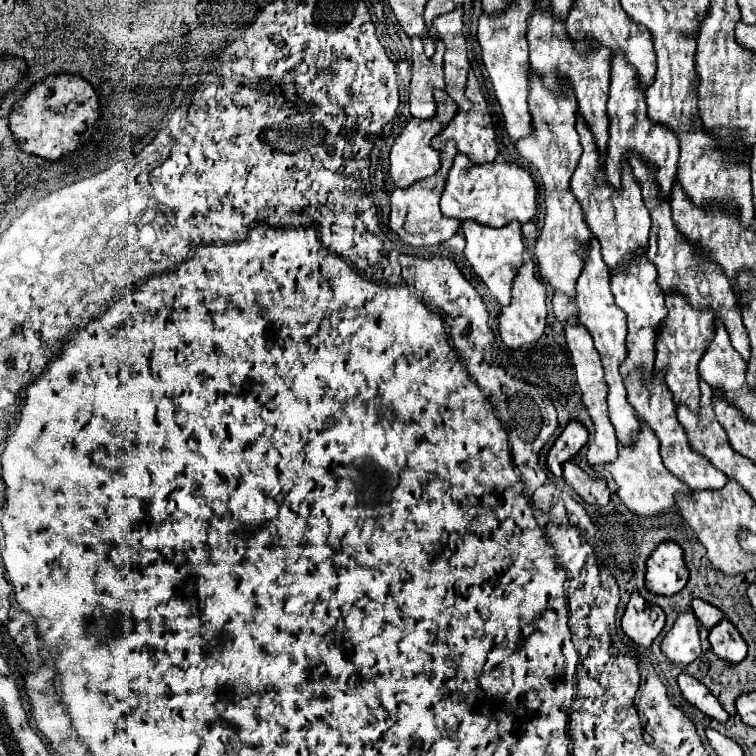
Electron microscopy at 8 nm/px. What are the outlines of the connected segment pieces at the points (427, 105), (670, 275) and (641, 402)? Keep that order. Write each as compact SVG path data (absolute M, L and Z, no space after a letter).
M413 38L413 76L409 86L409 104L413 118L431 118L435 114L433 90L445 88L443 82L443 52L445 46L441 40L435 42L437 50L433 58L423 54L423 44L419 38Z
M633 156L633 160L629 164L633 168L635 178L641 182L643 200L653 218L647 256L657 266L657 282L659 282L661 290L669 292L669 290L677 288L681 294L685 294L689 298L689 304L697 310L701 306L709 306L715 312L715 316L723 320L723 324L731 336L733 348L743 356L743 360L747 360L751 354L749 338L747 338L745 326L741 322L741 314L737 312L737 296L733 296L733 286L729 286L721 268L713 268L713 264L697 264L697 256L693 256L693 244L689 244L689 240L681 240L681 232L677 232L677 228L673 228L669 202L661 200L661 196L657 196L657 184L653 184L653 172L649 172L649 168L645 168L645 164L641 164L641 160L637 160L637 156Z
M629 372L629 376L625 376L623 380L625 380L629 404L635 408L637 416L655 430L655 434L661 442L661 456L663 456L665 468L669 472L673 472L679 480L683 480L689 486L689 490L723 488L725 482L727 482L727 476L721 470L713 468L713 464L705 456L701 456L699 452L693 452L689 448L685 430L681 428L681 424L675 416L675 402L671 400L665 384L657 384L657 376L653 376L653 374L651 374L649 380L645 380L645 384L641 384L641 376L637 376L637 372Z

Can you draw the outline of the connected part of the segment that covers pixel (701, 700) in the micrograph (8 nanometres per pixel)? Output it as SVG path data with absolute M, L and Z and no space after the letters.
M679 674L679 688L685 696L687 702L691 702L693 706L697 706L701 712L705 712L709 718L719 720L719 722L727 722L729 714L725 712L725 708L719 704L719 700L709 692L709 688L705 688L701 682L697 682L695 676L691 674Z

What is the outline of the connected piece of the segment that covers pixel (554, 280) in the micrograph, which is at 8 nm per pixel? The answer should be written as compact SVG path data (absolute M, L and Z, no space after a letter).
M529 70L529 114L533 132L527 138L517 140L515 148L523 158L535 164L545 186L545 224L535 240L539 272L553 290L563 290L567 296L575 294L575 282L583 270L583 244L593 238L581 216L581 206L569 188L573 168L581 158L581 144L575 132L575 110L577 100L573 100L573 96L553 96L553 92L541 84L541 76Z

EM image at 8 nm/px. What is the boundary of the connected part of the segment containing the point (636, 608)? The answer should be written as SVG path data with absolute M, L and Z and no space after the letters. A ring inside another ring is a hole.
M639 592L631 594L627 610L621 620L623 632L637 644L649 648L665 626L665 614L659 606L649 604ZM651 612L657 612L657 620L651 620Z

